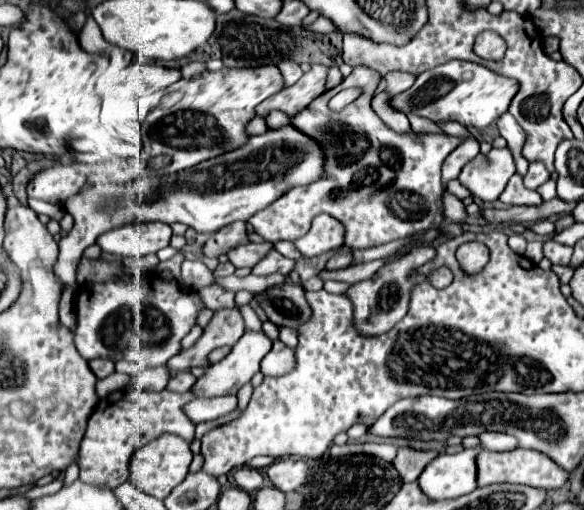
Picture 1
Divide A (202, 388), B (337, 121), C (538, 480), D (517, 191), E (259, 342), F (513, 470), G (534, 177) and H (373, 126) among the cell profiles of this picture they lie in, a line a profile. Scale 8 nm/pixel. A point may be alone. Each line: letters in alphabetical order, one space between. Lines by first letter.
A E
B H
C F
D
G

